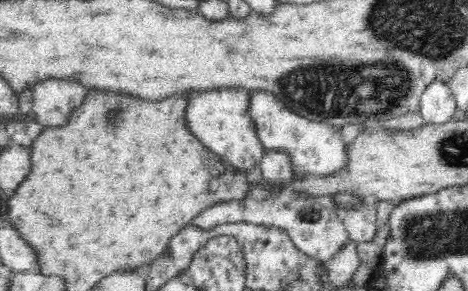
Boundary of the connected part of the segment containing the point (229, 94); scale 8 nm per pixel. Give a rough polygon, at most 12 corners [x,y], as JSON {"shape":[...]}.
{"shape":[[247,87],[192,90],[191,132],[239,175],[260,165]]}

